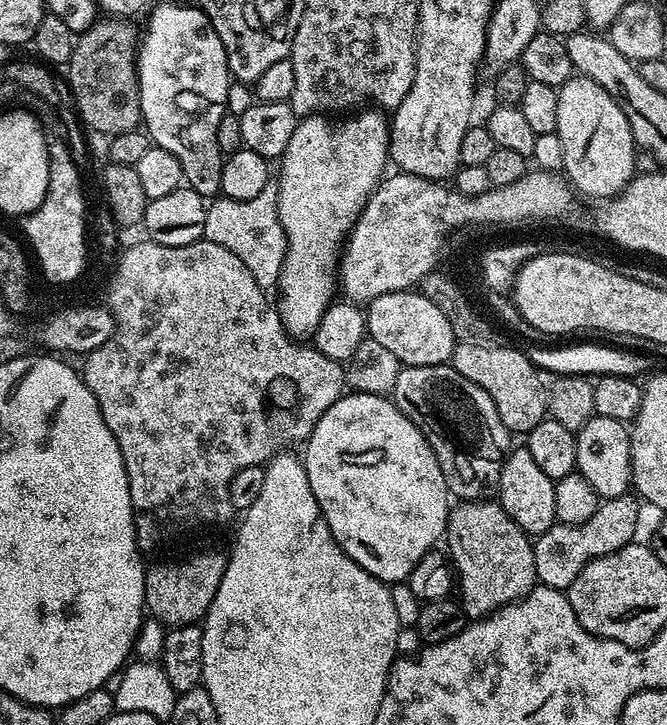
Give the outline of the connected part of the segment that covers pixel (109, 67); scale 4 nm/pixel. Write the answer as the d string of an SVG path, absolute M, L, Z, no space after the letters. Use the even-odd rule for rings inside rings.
M104 18L93 24L75 37L76 45L66 65L66 84L79 119L96 132L108 132L109 137L135 132L142 124L136 77L138 28L132 23L128 18Z

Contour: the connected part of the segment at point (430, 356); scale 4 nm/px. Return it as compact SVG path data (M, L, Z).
M405 290L403 292L387 292L378 294L378 298L367 301L366 315L368 318L367 335L381 346L386 346L394 358L400 360L401 365L413 368L414 366L434 366L447 364L452 359L452 352L458 343L454 330L450 330L450 322L446 322L446 314L426 298L423 291Z

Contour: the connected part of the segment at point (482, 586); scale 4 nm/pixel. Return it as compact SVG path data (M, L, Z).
M495 499L465 500L457 503L448 514L447 544L451 567L455 575L456 572L460 575L458 600L465 617L489 616L491 612L513 604L529 590L537 587L533 541Z

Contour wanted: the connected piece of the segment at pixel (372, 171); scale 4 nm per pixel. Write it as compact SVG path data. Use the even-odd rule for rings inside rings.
M360 110L357 116L348 116L345 120L332 120L331 115L317 114L314 116L303 117L297 123L294 134L290 134L290 146L286 146L284 155L279 157L278 165L280 164L280 180L275 181L276 189L278 190L278 218L284 227L286 234L286 242L288 249L286 250L286 258L282 262L282 270L280 271L280 283L278 285L278 293L280 292L280 304L278 300L278 311L280 321L284 323L284 329L289 336L293 338L301 338L300 336L311 337L316 331L318 322L322 322L322 314L327 308L334 303L335 292L338 292L338 253L343 249L345 239L352 230L353 224L360 216L361 210L366 206L366 202L372 197L372 192L381 182L385 175L386 169L389 167L390 157L388 155L388 129L390 120L383 111L380 110Z

